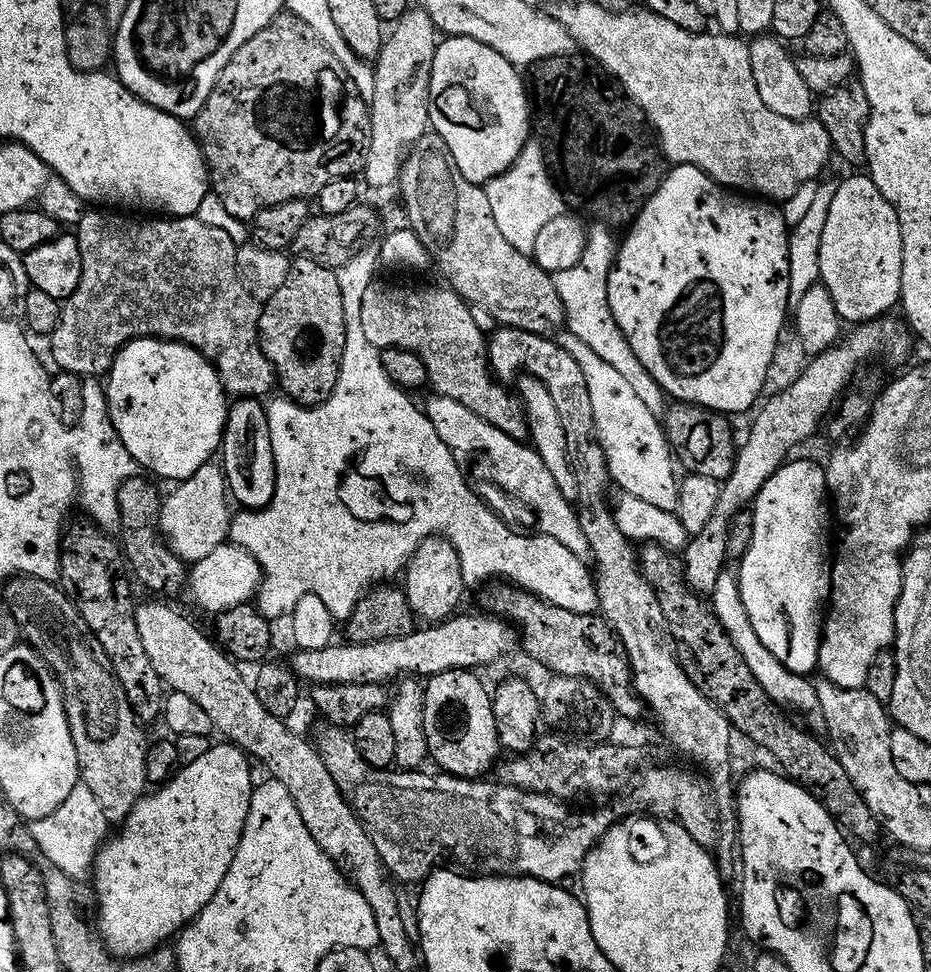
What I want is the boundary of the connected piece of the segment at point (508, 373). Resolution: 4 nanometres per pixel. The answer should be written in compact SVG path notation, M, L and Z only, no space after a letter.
M497 327L487 337L488 367L504 382L511 381L517 374L537 376L546 390L550 390L554 406L558 406L562 430L566 430L570 466L574 470L574 478L578 478L578 494L574 501L578 526L582 526L582 534L586 534L586 542L590 542L591 563L596 563L594 583L599 615L616 631L632 671L632 687L643 700L645 709L656 715L661 734L682 755L692 756L694 763L701 764L708 771L706 780L710 785L710 799L718 825L714 859L721 877L728 878L732 867L738 864L734 855L738 848L734 788L731 783L728 785L729 739L733 727L724 713L705 698L704 691L682 670L678 656L672 653L671 646L660 633L664 615L658 606L656 592L640 573L637 549L633 541L618 530L610 500L607 500L610 477L606 454L595 437L594 410L590 406L590 390L586 390L582 366L578 366L578 362L570 358L570 354L555 339L548 339L552 338L539 332Z

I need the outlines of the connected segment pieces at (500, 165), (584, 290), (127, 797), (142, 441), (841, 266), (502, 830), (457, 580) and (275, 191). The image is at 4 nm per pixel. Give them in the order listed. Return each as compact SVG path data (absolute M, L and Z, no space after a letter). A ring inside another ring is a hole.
M448 36L436 45L434 62L430 70L428 87L428 123L450 146L458 170L475 184L484 186L496 175L502 174L519 156L523 146L530 140L530 96L526 84L520 81L517 65L510 63L498 50L465 36Z
M599 222L593 225L587 229L583 254L579 262L567 270L553 273L552 276L555 292L563 304L565 327L579 341L586 342L586 346L590 346L590 350L594 350L598 358L610 362L610 366L614 366L614 370L618 370L618 374L626 378L626 383L633 388L634 394L638 394L638 398L642 398L650 414L654 414L657 418L663 417L666 407L665 392L658 386L658 382L654 382L650 370L646 370L646 366L638 362L638 354L630 350L630 342L626 342L626 334L618 330L614 322L614 314L610 314L608 280L609 272L615 263L616 238L613 238L611 234L613 231L609 225Z
M18 575L11 577L3 588L3 603L16 620L23 643L48 663L64 693L70 738L80 767L79 783L90 786L109 825L119 826L145 795L148 744L136 712L120 691L110 658L106 658L106 650L98 646L98 638L94 638L90 626L86 626L59 583Z
M152 336L138 338L130 341L129 344L124 344L117 350L116 356L112 359L112 367L106 373L106 395L108 397L108 417L118 438L122 438L122 446L130 450L130 454L143 471L145 468L146 471L153 472L153 474L148 473L153 477L161 476L164 480L172 480L171 482L189 480L198 470L198 466L209 463L219 449L220 438L224 435L224 419L228 413L229 401L226 399L224 387L216 373L216 365L188 344L179 344L176 340L156 340Z
M867 174L848 176L844 181L841 179L837 183L834 198L830 201L830 210L826 214L826 226L822 229L822 246L818 246L818 270L820 271L819 283L824 284L826 290L830 290L830 298L834 298L834 310L838 310L841 321L848 323L849 320L849 325L855 326L866 320L874 320L878 316L891 313L892 307L894 309L897 307L902 286L902 230L898 226L898 214L894 214L894 206L890 206L890 202L882 198L882 190L874 186L874 182Z
M321 723L321 728L314 735L314 743L318 754L322 758L322 763L326 765L326 770L330 770L330 778L334 778L334 786L343 796L348 797L348 805L354 810L354 814L362 822L366 834L374 842L374 850L378 850L380 861L385 869L397 881L416 880L423 881L424 877L435 872L437 868L444 865L452 865L468 874L479 874L482 876L533 876L539 880L549 882L564 882L567 876L575 877L580 871L581 864L584 863L584 855L591 850L593 844L600 839L605 830L611 828L613 824L621 819L620 812L616 808L600 808L597 812L568 812L569 805L561 802L555 796L549 796L546 792L528 792L525 788L515 788L509 784L493 782L488 778L469 778L466 776L450 776L447 774L435 774L431 776L425 770L389 770L386 768L371 768L358 754L358 746L354 746L354 738L347 727L339 724Z
M443 535L428 536L420 541L414 554L404 565L402 573L402 591L408 600L413 617L424 622L439 622L448 619L457 611L460 604L460 595L466 591L462 578L462 566L454 546Z
M291 14L275 16L266 26L262 26L262 30L258 30L258 34L254 34L254 38L246 38L246 42L242 42L242 46L238 46L238 50L230 54L230 62L222 66L222 74L218 74L214 90L210 90L210 98L206 98L202 110L194 117L194 135L196 143L200 146L200 153L204 155L204 162L208 165L210 191L222 198L222 206L226 206L226 210L230 210L234 218L248 222L254 214L258 214L260 208L281 204L287 200L315 198L322 186L326 186L326 182L334 182L334 178L343 176L355 177L363 169L370 134L369 105L359 91L352 92L353 85L348 85L344 76L346 77L345 69L341 68L338 58L330 54L330 50L320 41L318 34L314 34L314 30L310 30L310 26L302 22L302 18Z

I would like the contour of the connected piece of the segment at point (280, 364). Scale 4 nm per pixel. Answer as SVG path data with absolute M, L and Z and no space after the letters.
M296 256L292 260L290 271L286 279L270 298L263 301L258 322L258 334L262 354L274 366L276 383L279 391L295 404L311 406L320 404L334 390L340 373L342 350L346 346L346 326L344 325L344 311L342 310L342 290L338 290L338 278L333 269L322 266L305 256Z

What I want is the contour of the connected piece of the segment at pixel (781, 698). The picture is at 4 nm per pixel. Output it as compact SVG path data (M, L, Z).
M725 570L718 576L710 595L712 612L718 618L718 622L722 622L722 626L728 631L730 642L734 642L734 646L738 646L738 654L742 654L742 662L746 662L746 666L750 666L750 674L754 674L754 678L762 686L765 694L779 705L785 706L784 704L786 704L790 708L797 708L798 711L805 712L808 715L809 725L807 724L807 727L813 733L823 733L824 719L822 710L818 706L815 683L807 675L791 672L786 666L782 666L782 662L778 662L778 658L774 658L774 654L770 654L770 650L766 650L766 646L762 646L754 626L750 626L750 614L746 614L746 606L742 606L739 579L730 572Z

